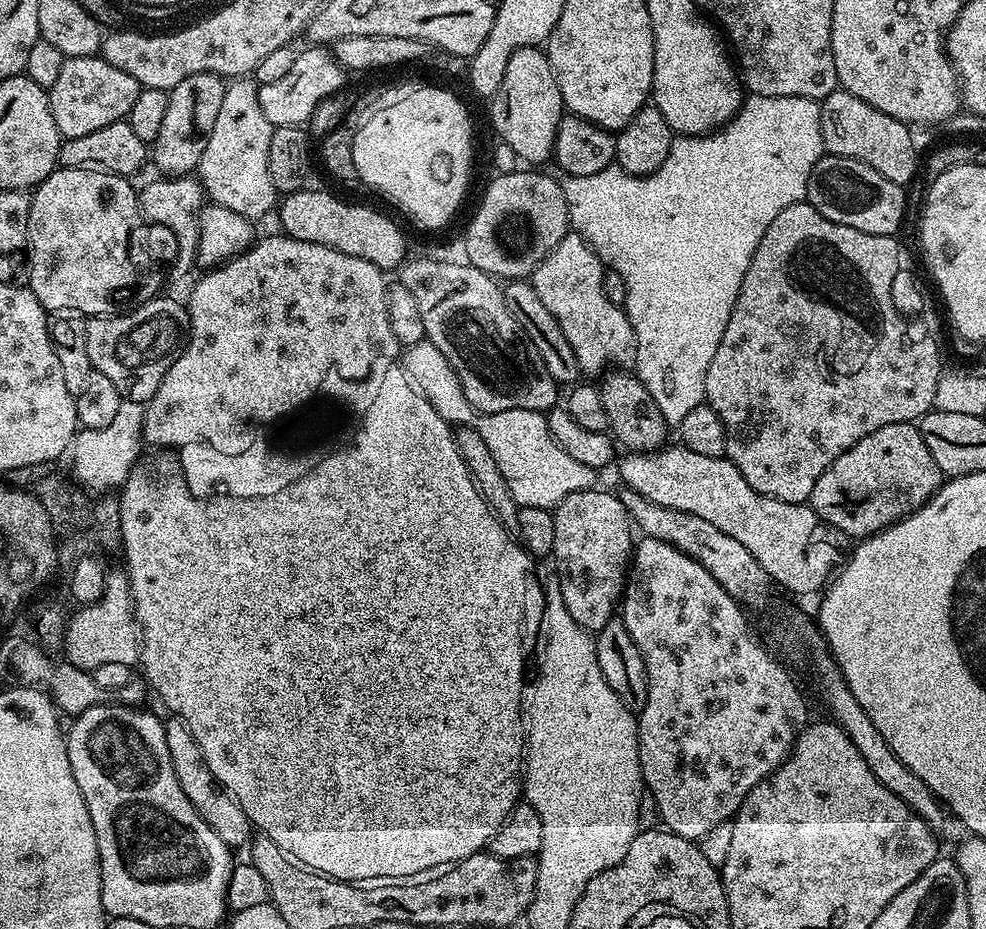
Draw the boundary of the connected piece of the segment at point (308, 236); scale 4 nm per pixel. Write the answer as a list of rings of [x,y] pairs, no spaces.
[[[308,191],[289,192],[279,201],[283,235],[293,236],[302,242],[318,242],[318,246],[330,246],[330,250],[374,262],[374,266],[382,270],[396,270],[404,263],[404,232],[386,213],[368,204],[347,204],[328,192]]]

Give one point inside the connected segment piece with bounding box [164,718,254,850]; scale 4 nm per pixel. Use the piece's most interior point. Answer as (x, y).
(224, 815)

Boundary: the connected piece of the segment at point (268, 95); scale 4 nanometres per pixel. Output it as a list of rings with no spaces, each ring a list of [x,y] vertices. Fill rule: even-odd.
[[[308,46],[308,49],[297,51],[294,58],[294,67],[286,73],[278,82],[259,85],[260,102],[262,113],[269,119],[270,123],[276,128],[294,128],[307,125],[307,120],[316,112],[316,107],[323,100],[328,100],[344,84],[346,69],[335,55],[324,46]]]

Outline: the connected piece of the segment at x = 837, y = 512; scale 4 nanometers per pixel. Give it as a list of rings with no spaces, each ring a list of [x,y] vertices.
[[[915,423],[891,424],[882,426],[882,430],[874,430],[874,434],[866,434],[862,442],[850,446],[824,473],[818,482],[814,482],[810,507],[824,521],[838,530],[842,530],[849,538],[872,536],[883,532],[885,528],[907,518],[927,502],[942,483],[939,466],[930,458],[930,450],[926,450],[926,442],[922,438],[919,427]]]

